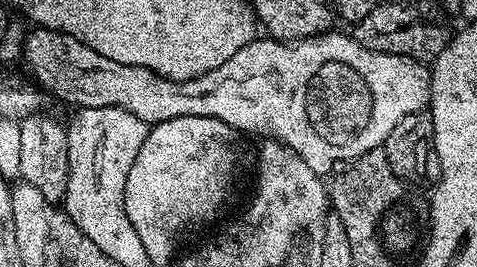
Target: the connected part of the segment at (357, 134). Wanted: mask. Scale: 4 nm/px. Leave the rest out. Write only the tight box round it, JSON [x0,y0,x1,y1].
[21,27,431,174]

